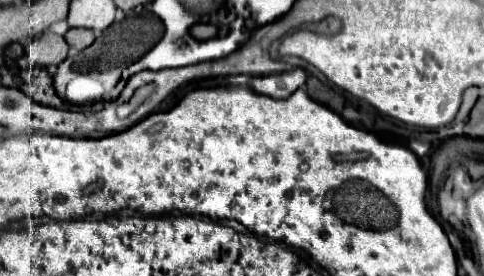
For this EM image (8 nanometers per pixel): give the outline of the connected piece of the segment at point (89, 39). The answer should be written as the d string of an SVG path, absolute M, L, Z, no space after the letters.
M69 29L65 35L65 41L75 47L77 51L87 49L87 45L91 45L95 41L95 35L89 29Z

